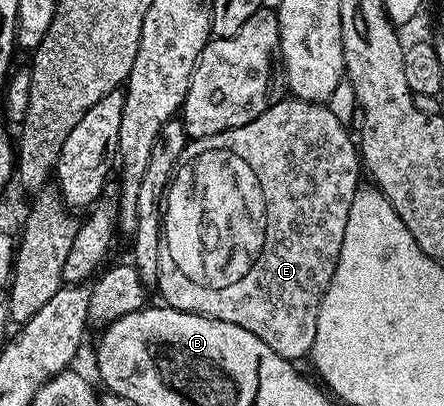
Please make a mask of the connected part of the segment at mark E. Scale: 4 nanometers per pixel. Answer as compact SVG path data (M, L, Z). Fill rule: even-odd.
M294 97L286 98L280 103L272 102L265 109L265 113L249 121L249 125L241 125L237 129L229 129L213 137L191 139L188 142L186 158L176 170L165 196L163 244L157 291L163 294L162 302L168 307L241 325L243 329L249 329L253 337L261 337L261 341L265 341L265 345L269 345L269 349L273 349L281 357L299 361L302 355L303 358L310 356L311 346L317 337L319 306L325 297L325 289L329 289L329 281L333 281L333 273L337 269L341 241L345 241L345 221L349 221L349 205L353 205L355 192L361 186L359 180L361 152L353 135L351 139L350 133L347 132L348 124L333 117L330 106L323 103L307 103Z

